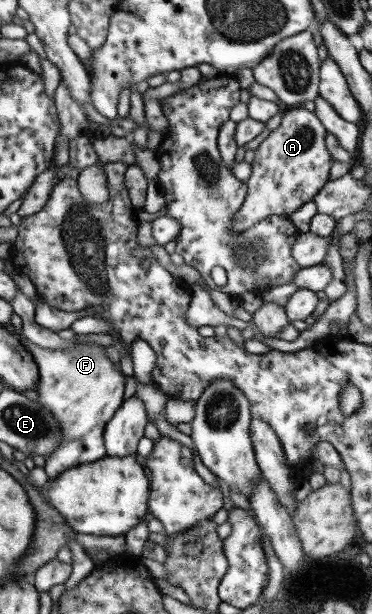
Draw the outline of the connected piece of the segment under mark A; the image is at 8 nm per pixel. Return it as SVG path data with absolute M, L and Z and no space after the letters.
M284 108L277 128L258 144L250 163L244 201L233 214L229 229L245 231L271 214L290 215L301 204L312 201L317 191L328 181L332 163L325 148L325 127L305 108Z

